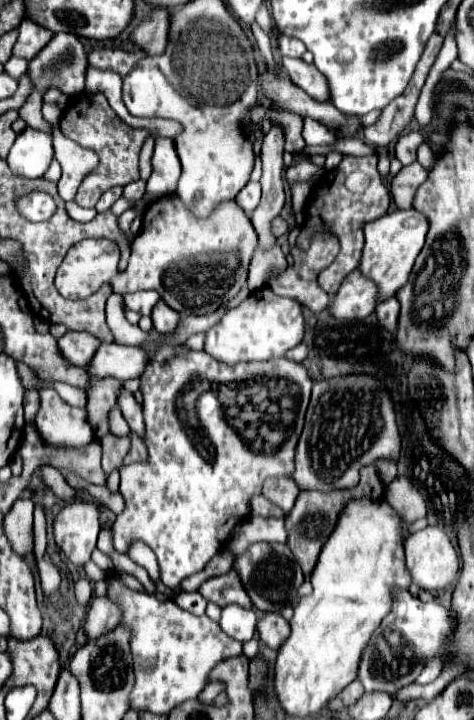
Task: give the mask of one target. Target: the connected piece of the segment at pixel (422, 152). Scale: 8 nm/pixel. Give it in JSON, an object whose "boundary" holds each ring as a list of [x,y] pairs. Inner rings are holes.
{"boundary":[[[422,142],[420,148],[418,148],[418,162],[420,162],[424,168],[430,168],[432,162],[434,162],[434,152],[432,152],[432,148],[430,148],[426,142]]]}

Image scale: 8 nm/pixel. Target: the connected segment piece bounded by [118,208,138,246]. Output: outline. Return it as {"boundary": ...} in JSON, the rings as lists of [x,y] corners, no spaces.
{"boundary":[[[130,208],[130,210],[126,210],[126,212],[124,212],[124,214],[118,218],[118,226],[127,237],[130,246],[135,238],[130,230],[130,225],[136,216],[138,216],[138,214],[136,214],[136,210],[134,210],[134,208]]]}

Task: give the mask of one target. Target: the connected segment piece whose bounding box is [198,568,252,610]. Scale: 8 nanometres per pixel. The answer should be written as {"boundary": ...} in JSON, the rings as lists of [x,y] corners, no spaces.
{"boundary":[[[232,568],[230,572],[222,574],[222,576],[216,576],[216,578],[210,578],[206,580],[200,590],[198,590],[208,602],[214,602],[218,604],[220,608],[228,606],[228,604],[238,604],[242,608],[252,608],[252,602],[250,602],[250,596],[246,594],[242,582],[240,582],[240,576],[238,572]]]}

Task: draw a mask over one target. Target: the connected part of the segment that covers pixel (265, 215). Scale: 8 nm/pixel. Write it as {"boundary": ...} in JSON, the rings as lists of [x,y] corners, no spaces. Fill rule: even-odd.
{"boundary":[[[272,124],[268,134],[262,142],[262,200],[254,214],[250,216],[256,232],[258,232],[258,248],[268,250],[276,238],[270,232],[270,222],[274,216],[280,214],[284,206],[284,164],[282,164],[282,152],[284,152],[284,128],[282,124]]]}

